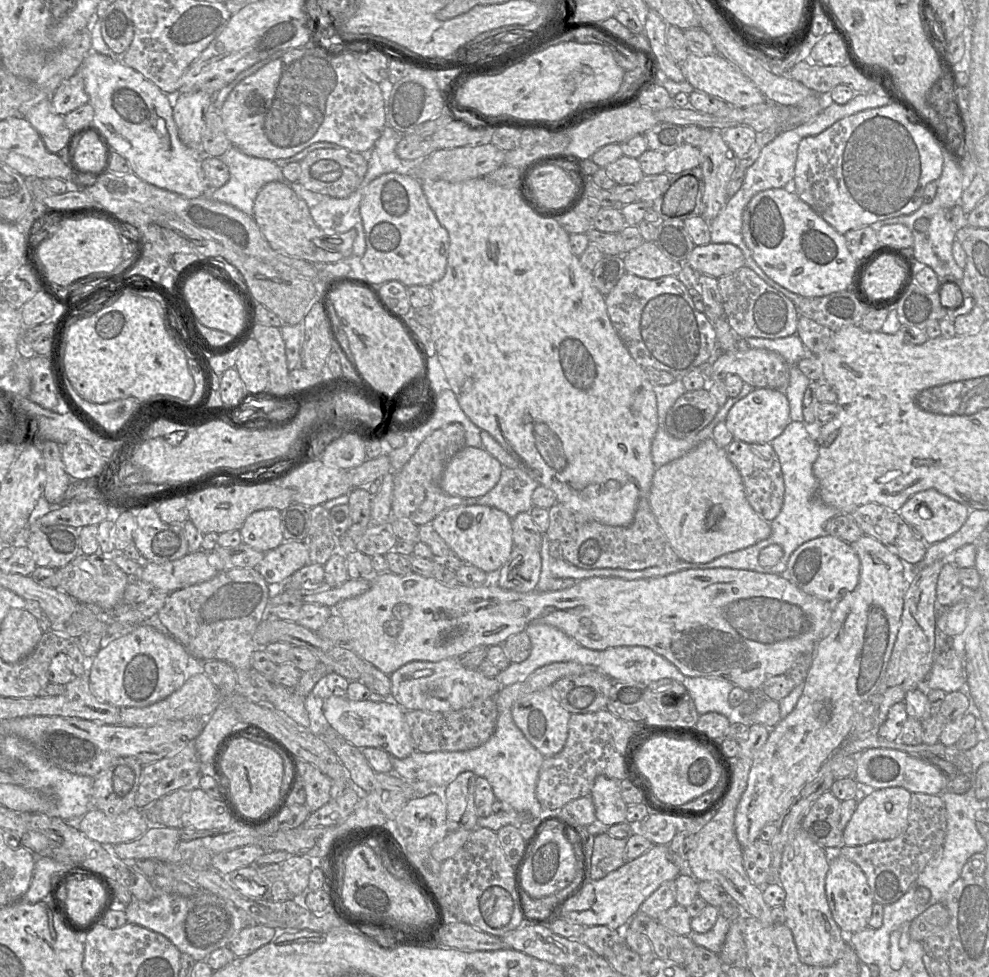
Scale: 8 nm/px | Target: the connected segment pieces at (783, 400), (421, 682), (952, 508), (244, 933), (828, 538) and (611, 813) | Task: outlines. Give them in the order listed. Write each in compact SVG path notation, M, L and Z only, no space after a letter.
M754 388L732 406L727 413L725 424L736 440L752 444L770 443L791 421L789 413L789 402L783 390Z
M459 658L438 662L412 661L390 675L390 699L404 710L456 711L474 702L498 695L503 685L497 677L486 677L475 668L464 667Z
M935 489L911 496L899 510L900 516L927 545L941 542L956 533L970 511Z
M250 925L238 932L227 948L235 957L247 956L275 938L275 929L261 925Z
M823 534L801 544L790 555L787 568L781 575L805 593L823 601L835 603L857 587L860 576L860 559L849 543L835 536Z
M599 775L590 792L595 806L596 819L607 826L626 821L628 805L622 799L620 781Z

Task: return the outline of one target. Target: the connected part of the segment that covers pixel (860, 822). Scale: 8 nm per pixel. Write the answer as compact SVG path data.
M902 787L873 790L858 802L855 812L843 831L846 846L861 846L874 841L892 840L903 834L908 827L911 794Z

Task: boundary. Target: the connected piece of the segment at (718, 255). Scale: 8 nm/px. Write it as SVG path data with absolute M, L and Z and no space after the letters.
M710 242L695 246L684 264L697 273L720 278L745 266L745 257L734 244Z

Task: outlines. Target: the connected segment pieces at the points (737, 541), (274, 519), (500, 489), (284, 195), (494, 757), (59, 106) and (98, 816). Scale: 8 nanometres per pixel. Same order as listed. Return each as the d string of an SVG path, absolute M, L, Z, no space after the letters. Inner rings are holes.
M713 438L703 441L680 458L656 467L649 502L655 519L673 550L679 559L686 562L710 562L728 552L756 544L771 534L770 522L750 506L740 473L728 459L725 448L719 447Z
M275 508L253 512L240 529L242 542L266 553L284 542L281 511Z
M504 467L496 486L479 498L470 498L473 504L498 508L512 519L533 507L532 494L539 483L521 468Z
M269 182L259 191L254 202L253 218L264 238L278 252L302 258L312 264L335 263L352 255L356 231L326 234L315 224L305 201L281 182Z
M511 709L500 712L494 733L484 744L464 751L420 752L415 750L406 758L390 755L396 775L408 782L427 782L430 785L448 786L465 771L472 771L478 777L484 777L490 783L497 800L508 803L515 811L499 811L488 817L478 818L478 827L489 828L497 832L506 825L520 827L524 822L532 822L558 810L544 810L537 800L535 790L539 770L544 756L525 738L513 721Z
M80 71L63 81L51 97L54 112L61 116L65 116L88 102L89 96L85 91L84 79Z
M135 807L117 816L108 816L97 808L91 808L81 817L79 823L79 830L86 837L108 847L138 839L146 833L149 827L149 822L143 812Z

